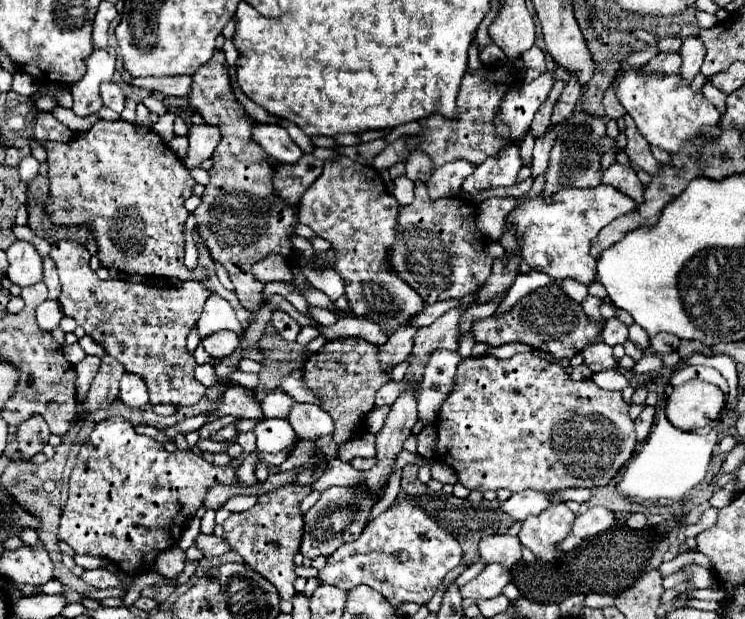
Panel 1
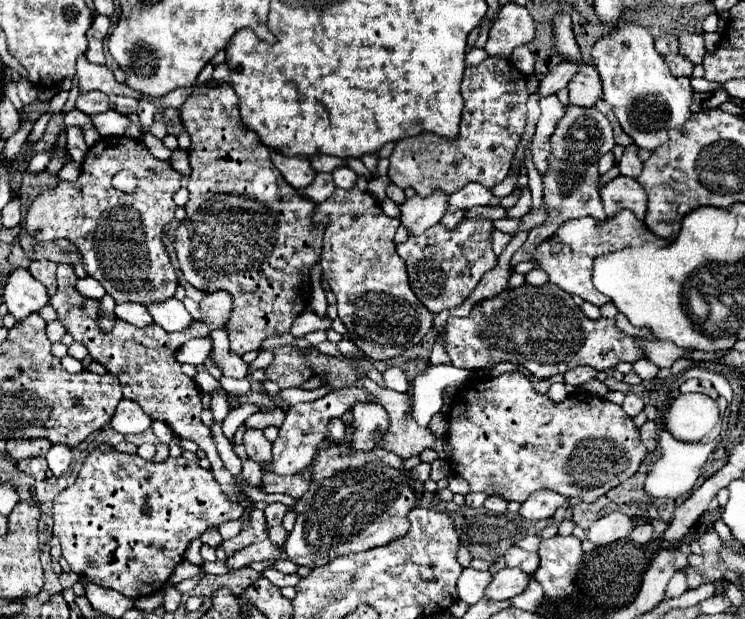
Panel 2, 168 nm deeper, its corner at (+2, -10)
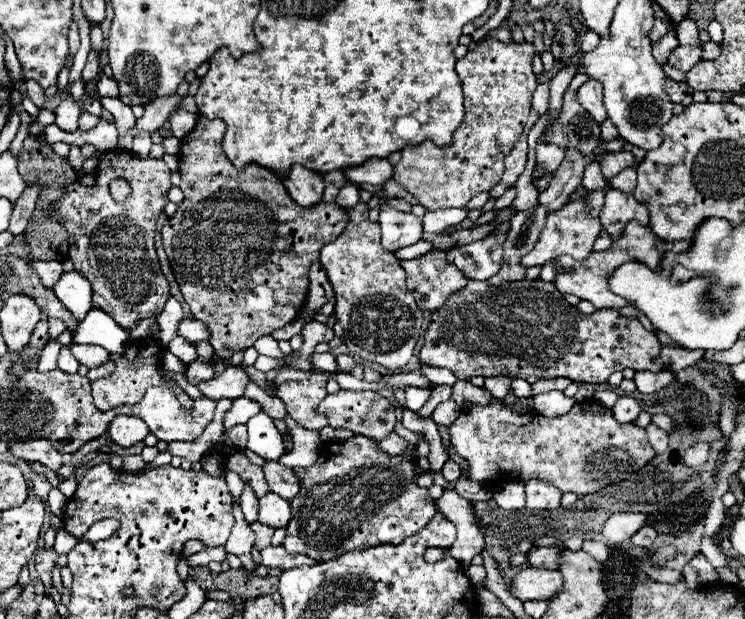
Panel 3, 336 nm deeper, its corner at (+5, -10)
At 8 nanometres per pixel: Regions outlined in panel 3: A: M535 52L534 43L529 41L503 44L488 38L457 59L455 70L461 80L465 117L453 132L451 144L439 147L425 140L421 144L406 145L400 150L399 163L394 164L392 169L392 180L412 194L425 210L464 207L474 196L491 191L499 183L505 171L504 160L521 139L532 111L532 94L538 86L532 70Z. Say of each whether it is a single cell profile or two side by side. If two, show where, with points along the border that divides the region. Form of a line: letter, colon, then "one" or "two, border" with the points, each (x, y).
A: one

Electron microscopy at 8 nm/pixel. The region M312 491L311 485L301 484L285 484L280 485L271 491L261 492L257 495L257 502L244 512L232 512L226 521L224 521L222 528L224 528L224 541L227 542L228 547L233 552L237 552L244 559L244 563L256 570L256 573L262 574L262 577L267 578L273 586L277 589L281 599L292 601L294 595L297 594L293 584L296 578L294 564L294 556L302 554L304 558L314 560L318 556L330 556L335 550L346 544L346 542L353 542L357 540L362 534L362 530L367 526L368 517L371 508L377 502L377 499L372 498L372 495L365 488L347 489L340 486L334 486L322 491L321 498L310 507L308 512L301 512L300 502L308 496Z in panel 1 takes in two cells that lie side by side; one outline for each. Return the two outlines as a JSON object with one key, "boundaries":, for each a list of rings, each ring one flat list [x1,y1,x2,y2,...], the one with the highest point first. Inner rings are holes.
{"boundaries":[[[285,484,280,485,271,491,261,492,257,495,257,502,244,512,232,512,226,521,224,521,222,528,224,528,223,536,224,541,227,542,228,547,233,552,237,552,244,559,244,563,256,570,256,573,262,574,262,577,267,578,273,586,277,589,281,599,292,601,294,595,297,594,293,584,296,578,294,564,294,556,299,553,301,546,301,538,304,534,304,513,300,510,300,502,308,496,312,491,311,485,301,484]],[[334,486,322,491,321,498,304,513,304,534,301,538,299,554,314,560,318,556,330,556,335,550,357,540,367,526,371,508,377,502,365,488,347,489]]]}

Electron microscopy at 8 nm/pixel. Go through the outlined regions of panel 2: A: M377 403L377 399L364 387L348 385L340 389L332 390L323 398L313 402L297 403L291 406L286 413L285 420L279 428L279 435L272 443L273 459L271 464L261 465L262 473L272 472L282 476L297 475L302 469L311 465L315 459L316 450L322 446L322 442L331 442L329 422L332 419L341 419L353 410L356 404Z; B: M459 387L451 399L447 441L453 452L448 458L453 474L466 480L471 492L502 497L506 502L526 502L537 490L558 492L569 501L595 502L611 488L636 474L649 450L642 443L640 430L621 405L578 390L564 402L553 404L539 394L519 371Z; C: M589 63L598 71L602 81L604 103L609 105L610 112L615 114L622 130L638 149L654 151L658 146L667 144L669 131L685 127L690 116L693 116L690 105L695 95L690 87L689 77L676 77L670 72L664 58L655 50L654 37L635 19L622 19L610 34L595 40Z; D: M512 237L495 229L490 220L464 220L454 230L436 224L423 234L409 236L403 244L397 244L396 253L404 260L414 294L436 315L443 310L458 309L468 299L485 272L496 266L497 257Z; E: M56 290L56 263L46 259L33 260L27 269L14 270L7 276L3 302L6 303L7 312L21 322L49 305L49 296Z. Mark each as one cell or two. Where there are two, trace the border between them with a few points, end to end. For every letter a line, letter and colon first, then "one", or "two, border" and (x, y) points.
A: one
B: one
C: one
D: two, border (494, 228), (490, 233), (490, 242), (491, 249), (496, 257)
E: two, border (26, 269), (45, 288), (49, 295)

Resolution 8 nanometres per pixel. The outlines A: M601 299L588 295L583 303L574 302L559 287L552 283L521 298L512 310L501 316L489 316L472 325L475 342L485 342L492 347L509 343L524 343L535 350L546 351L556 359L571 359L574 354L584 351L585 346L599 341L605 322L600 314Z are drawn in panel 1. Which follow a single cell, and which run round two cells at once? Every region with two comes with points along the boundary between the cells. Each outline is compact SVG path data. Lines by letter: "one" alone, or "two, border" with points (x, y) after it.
A: two, border (581, 303), (585, 315), (591, 321), (601, 324)

